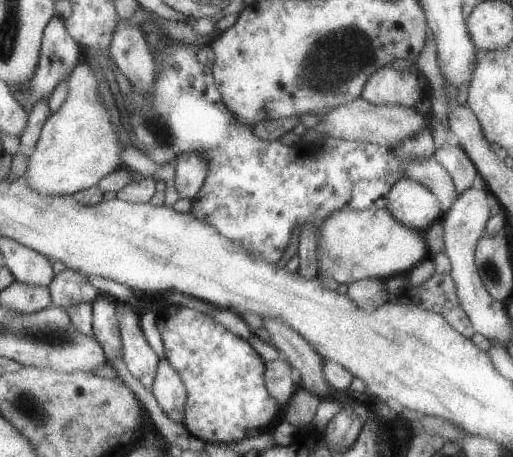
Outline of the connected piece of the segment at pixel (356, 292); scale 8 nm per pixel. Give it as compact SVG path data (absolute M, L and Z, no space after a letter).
M379 278L363 279L349 284L347 296L353 300L355 306L363 310L375 310L391 300L385 281Z

